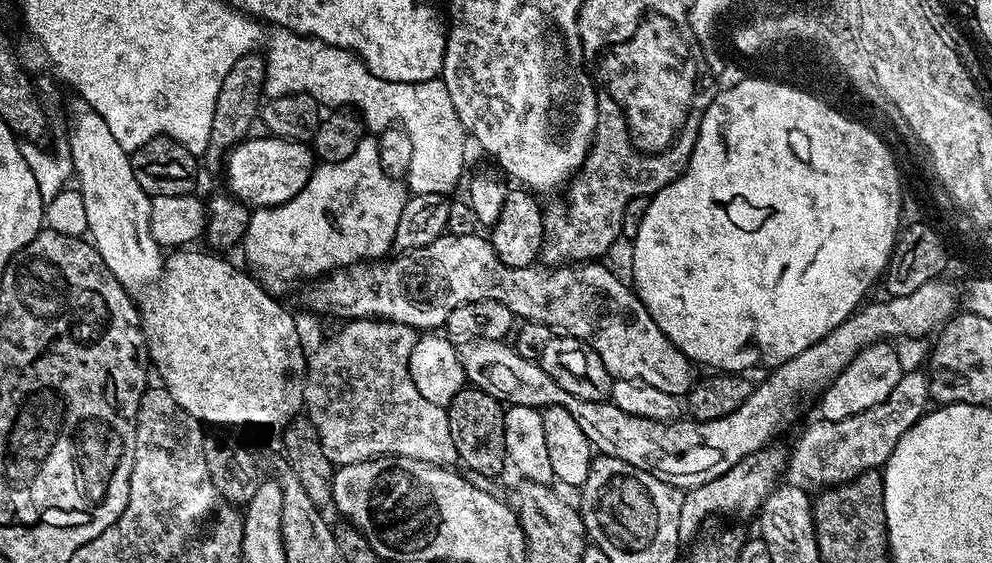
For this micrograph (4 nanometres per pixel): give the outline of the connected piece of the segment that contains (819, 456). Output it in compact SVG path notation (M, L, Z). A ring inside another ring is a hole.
M924 370L906 372L900 377L898 386L890 390L890 398L862 414L854 414L841 420L817 419L800 436L796 449L790 452L786 464L787 483L805 490L827 490L838 484L857 480L864 472L883 469L894 446L930 408L930 382Z

